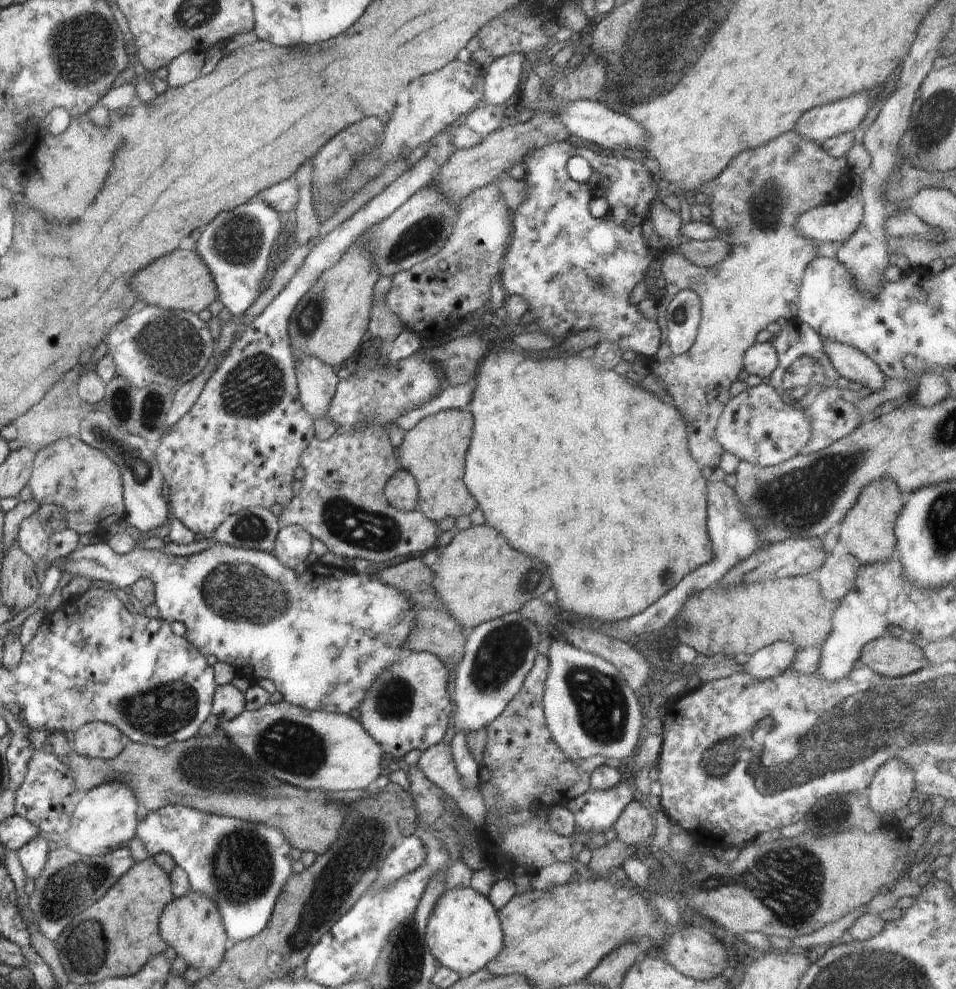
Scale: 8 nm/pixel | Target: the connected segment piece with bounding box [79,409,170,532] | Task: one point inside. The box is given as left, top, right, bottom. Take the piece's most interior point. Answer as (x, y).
(146, 508)

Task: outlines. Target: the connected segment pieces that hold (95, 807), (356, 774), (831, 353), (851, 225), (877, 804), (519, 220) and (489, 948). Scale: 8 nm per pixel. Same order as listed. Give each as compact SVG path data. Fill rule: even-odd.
M110 781L91 788L79 800L61 845L84 856L103 855L128 845L136 834L138 800L133 788L123 781Z
M283 700L275 704L268 702L255 711L245 708L238 716L221 725L221 730L256 766L278 780L305 791L342 791L353 795L366 789L382 772L380 762L384 752L380 744L349 714L313 711Z
M824 339L823 347L839 376L850 380L855 388L868 386L874 392L880 390L888 379L867 354L850 345Z
M853 194L802 213L795 227L818 244L837 240L843 243L854 234L863 216L863 203Z
M898 757L882 764L866 789L870 808L891 819L896 810L908 804L915 791L912 767Z
M567 141L552 143L542 148L532 151L526 158L525 163L528 165L528 172L524 178L527 186L527 199L514 211L512 212L513 220L513 241L507 248L507 253L504 256L502 262L502 271L498 275L500 279L502 289L506 295L520 295L524 299L529 300L531 308L529 309L526 320L540 324L542 332L548 332L554 336L564 336L564 334L576 334L582 330L594 329L599 332L599 341L604 339L609 341L616 341L620 348L623 348L628 355L642 354L646 360L650 360L655 356L661 343L661 328L657 321L651 321L645 319L637 306L634 306L630 302L631 292L636 288L638 283L641 283L646 277L650 264L655 259L652 255L652 248L659 245L658 243L648 243L643 239L642 236L642 225L649 218L649 212L651 208L652 200L656 199L656 192L659 187L657 186L657 180L654 175L644 166L640 161L635 161L630 158L616 158L608 151L595 151L594 149L588 149L585 147L574 147ZM572 156L584 157L593 168L596 176L606 175L612 181L612 187L608 192L604 192L603 197L608 202L608 210L602 217L594 217L590 213L590 201L597 197L592 194L592 186L594 182L576 182L572 180L566 172L566 163Z
M454 887L438 899L425 928L425 939L442 967L457 972L475 973L498 956L504 946L504 933L497 908L490 899L472 887Z

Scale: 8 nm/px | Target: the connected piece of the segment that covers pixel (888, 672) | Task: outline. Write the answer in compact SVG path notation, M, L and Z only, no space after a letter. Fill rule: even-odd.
M886 634L880 638L871 640L862 647L860 660L874 672L883 677L900 677L912 674L930 663L923 653L924 644L914 640L912 637L892 637Z

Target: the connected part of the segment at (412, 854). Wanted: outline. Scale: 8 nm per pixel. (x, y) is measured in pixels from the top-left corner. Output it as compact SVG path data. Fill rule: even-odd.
M416 834L407 836L387 854L378 878L368 891L385 887L388 883L393 883L393 880L416 870L425 863L426 855L427 850L421 838Z

